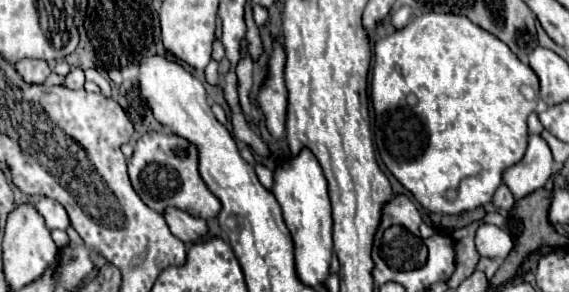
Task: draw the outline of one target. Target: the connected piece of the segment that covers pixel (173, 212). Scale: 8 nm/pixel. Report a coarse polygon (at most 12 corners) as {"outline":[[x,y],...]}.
{"outline":[[179,208],[163,216],[169,230],[185,244],[209,234],[203,218],[193,218]]}

